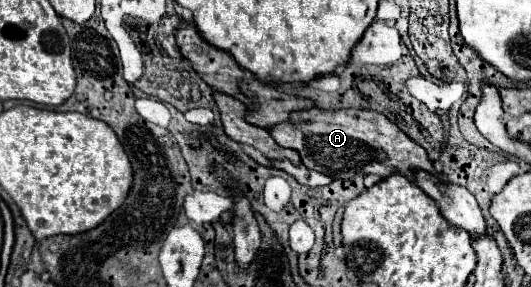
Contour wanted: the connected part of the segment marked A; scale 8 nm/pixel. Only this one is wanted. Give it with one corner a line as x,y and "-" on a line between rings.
318,107
304,109
290,115
290,121
278,123
268,129
280,147
288,147
300,153
302,163
308,169
326,173
334,179
352,179
356,175
376,173
382,179
400,173
414,181
412,169
426,169
438,175
426,155
426,151
404,135
392,121
372,109
344,109
324,111

